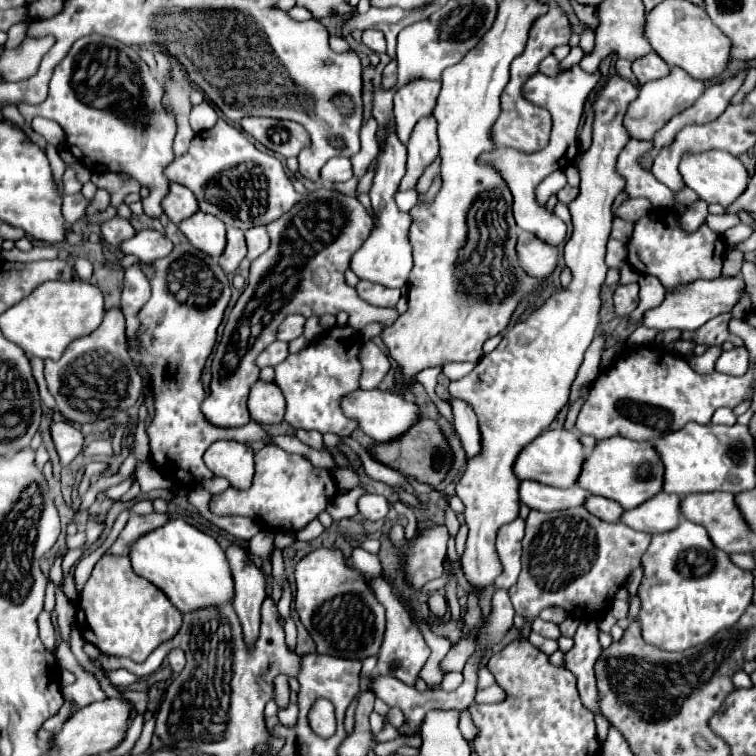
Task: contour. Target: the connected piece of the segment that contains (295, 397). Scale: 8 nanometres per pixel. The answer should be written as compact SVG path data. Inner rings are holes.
M339 327L335 329L329 339L315 341L303 351L289 355L283 363L275 367L275 383L281 387L287 411L285 421L293 425L295 429L315 429L319 433L335 433L335 435L351 435L357 423L353 419L345 419L339 399L345 393L351 393L359 387L357 379L361 375L361 363L359 363L359 347L361 337L351 327ZM331 341L341 343L341 347L333 347Z

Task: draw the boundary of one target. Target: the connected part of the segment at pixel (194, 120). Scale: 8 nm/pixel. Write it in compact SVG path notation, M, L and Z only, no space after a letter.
M207 99L191 109L191 127L196 134L213 127L217 123L217 119L219 117Z

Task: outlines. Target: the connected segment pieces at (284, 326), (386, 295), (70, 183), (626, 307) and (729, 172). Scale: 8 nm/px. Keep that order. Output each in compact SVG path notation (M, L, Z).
M289 315L277 329L277 341L291 341L303 333L305 317L301 315Z
M359 281L355 285L355 291L361 299L369 301L371 305L379 305L379 307L393 307L401 297L400 289L383 287L383 285L369 283L369 281Z
M65 170L63 174L63 190L65 194L75 194L80 192L82 184L77 180L74 171Z
M637 283L617 285L613 301L615 301L615 313L619 317L627 317L639 305L639 285Z
M703 151L703 153L685 153L679 165L679 173L689 189L693 189L703 201L707 203L721 203L721 205L731 205L747 187L747 171L743 163L725 153L725 151Z

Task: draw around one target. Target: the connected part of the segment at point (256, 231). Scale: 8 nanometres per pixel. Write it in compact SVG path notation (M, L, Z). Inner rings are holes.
M251 227L245 231L245 241L247 241L247 259L253 261L257 259L261 253L265 253L269 249L269 235L265 231L265 227Z

